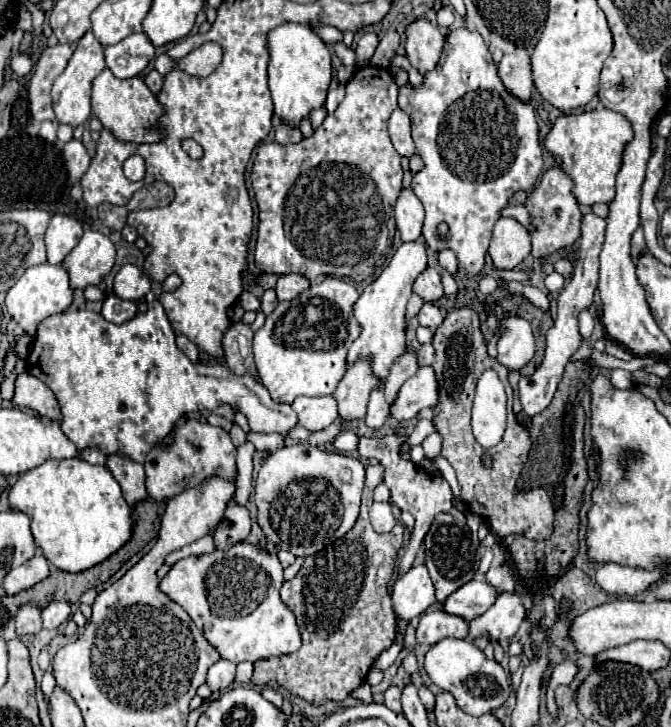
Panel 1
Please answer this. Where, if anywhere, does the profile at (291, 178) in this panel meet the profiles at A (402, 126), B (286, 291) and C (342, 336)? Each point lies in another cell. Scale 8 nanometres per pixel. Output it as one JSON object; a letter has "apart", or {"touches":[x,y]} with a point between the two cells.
{"A":{"touches":[389,135]},"B":{"touches":[297,273]},"C":{"touches":[337,276]}}

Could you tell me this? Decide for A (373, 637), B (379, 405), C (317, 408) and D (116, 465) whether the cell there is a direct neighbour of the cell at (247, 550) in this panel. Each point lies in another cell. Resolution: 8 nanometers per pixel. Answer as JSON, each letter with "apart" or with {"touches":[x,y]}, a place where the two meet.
{"A":{"touches":[297,624]},"B":"apart","C":"apart","D":"apart"}

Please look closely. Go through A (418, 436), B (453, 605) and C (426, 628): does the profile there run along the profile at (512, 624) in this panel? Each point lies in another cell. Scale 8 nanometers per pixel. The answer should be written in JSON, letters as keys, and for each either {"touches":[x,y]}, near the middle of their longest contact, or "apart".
{"A":"apart","B":{"touches":[486,610]},"C":{"touches":[468,629]}}

